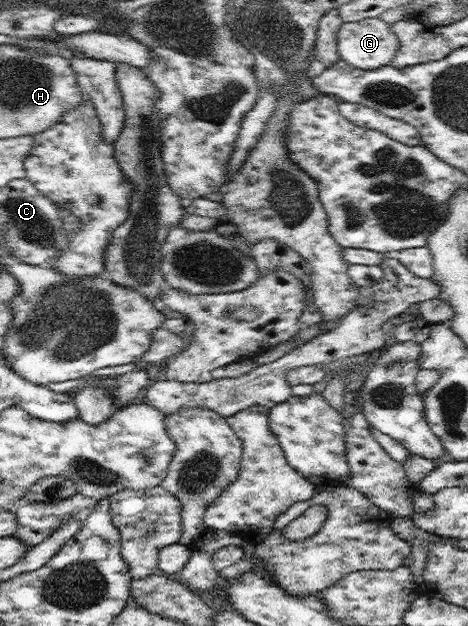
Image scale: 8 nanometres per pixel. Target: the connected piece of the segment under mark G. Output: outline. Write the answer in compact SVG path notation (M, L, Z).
M365 18L360 21L342 23L337 36L337 53L344 60L343 65L373 71L391 64L399 47L398 37L392 32L391 25L378 19Z

